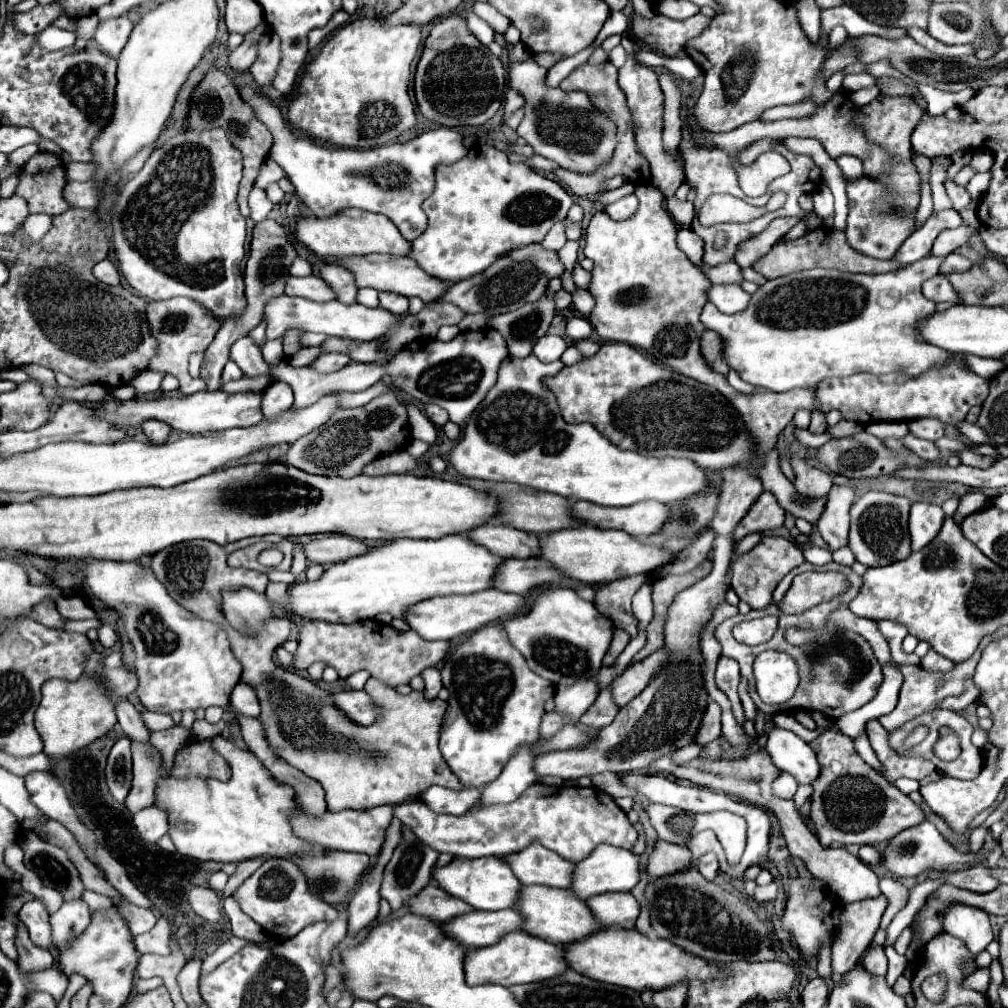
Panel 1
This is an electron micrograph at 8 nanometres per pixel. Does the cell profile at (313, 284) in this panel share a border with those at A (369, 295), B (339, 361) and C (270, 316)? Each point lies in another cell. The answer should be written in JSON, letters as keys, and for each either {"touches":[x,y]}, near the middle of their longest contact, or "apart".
{"A":"apart","B":"apart","C":{"touches":[308,298]}}

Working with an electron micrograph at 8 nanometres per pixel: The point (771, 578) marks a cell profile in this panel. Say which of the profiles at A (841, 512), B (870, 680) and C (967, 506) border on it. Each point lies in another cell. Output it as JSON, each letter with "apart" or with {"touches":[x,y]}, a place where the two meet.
{"A":"apart","B":{"touches":[797,565]},"C":"apart"}

